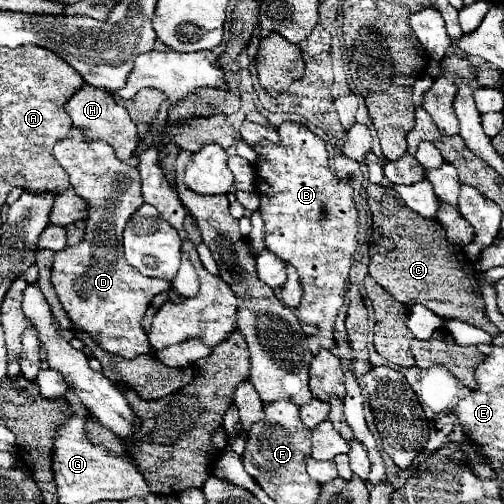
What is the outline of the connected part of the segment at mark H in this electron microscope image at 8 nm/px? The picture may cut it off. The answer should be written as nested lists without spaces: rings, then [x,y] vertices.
[[[84,84],[82,90],[78,90],[78,94],[74,94],[64,104],[64,110],[68,112],[68,116],[72,118],[74,128],[78,128],[80,134],[84,134],[88,140],[108,142],[114,148],[114,152],[120,160],[130,162],[140,138],[136,134],[136,124],[130,120],[130,114],[126,112],[126,108],[122,108],[114,102],[110,92],[106,92],[102,88],[90,88],[88,84]]]

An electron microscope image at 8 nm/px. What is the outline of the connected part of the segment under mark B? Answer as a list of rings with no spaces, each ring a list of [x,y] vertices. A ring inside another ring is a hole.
[[[284,122],[276,132],[280,136],[278,144],[260,140],[252,146],[256,154],[256,194],[262,200],[260,216],[266,230],[266,248],[298,270],[302,286],[298,318],[304,324],[334,332],[358,248],[360,226],[354,188],[330,170],[324,140],[304,124]]]

